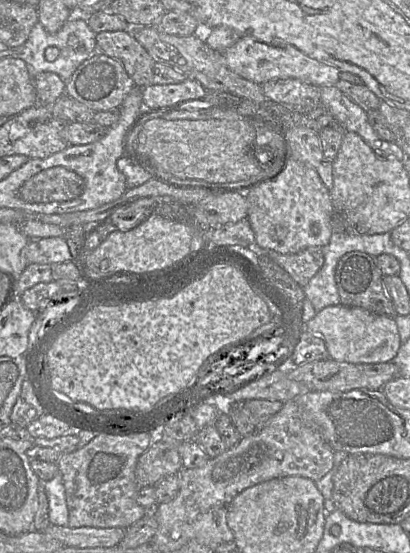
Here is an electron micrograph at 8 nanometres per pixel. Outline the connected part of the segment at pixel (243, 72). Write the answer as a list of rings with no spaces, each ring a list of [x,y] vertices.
[[[241,36],[235,44],[222,52],[227,66],[240,77],[262,85],[271,80],[295,78],[314,86],[335,85],[340,70],[335,66],[309,57],[285,41],[261,42],[252,36]]]

